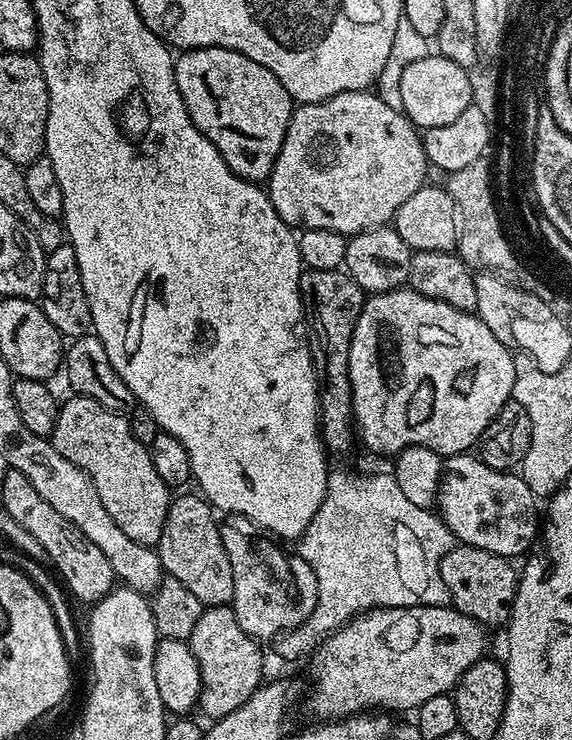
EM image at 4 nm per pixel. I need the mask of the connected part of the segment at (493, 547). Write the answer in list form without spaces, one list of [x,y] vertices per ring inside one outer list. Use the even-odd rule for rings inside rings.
[[[470,454],[447,457],[443,476],[440,477],[438,506],[446,506],[448,517],[446,512],[438,512],[438,516],[447,528],[452,522],[454,530],[458,526],[456,522],[462,522],[459,543],[490,550],[499,556],[523,557],[538,540],[536,504],[538,498],[523,475],[499,472]]]

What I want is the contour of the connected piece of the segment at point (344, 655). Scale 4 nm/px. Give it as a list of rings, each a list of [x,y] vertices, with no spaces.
[[[419,604],[409,608],[370,608],[359,616],[353,616],[310,653],[312,697],[308,704],[316,715],[313,717],[320,722],[331,722],[369,710],[404,712],[407,708],[420,708],[422,702],[438,694],[451,693],[462,674],[466,674],[474,662],[485,659],[488,640],[484,632],[485,625],[462,615],[451,606]]]

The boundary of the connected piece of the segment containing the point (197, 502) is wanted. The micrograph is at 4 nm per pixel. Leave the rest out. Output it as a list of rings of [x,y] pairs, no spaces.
[[[195,495],[177,500],[175,497],[169,503],[158,545],[160,565],[171,579],[182,582],[200,604],[228,606],[234,594],[234,574],[230,574],[230,558],[226,558],[226,546],[222,546],[217,513],[203,495]]]

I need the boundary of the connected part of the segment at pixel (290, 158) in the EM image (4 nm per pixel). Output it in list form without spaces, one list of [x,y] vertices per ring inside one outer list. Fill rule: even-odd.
[[[372,90],[343,92],[337,96],[326,98],[322,102],[299,105],[293,111],[290,126],[286,130],[286,138],[282,142],[282,150],[278,154],[278,158],[272,167],[272,173],[268,175],[266,181],[266,191],[268,197],[272,200],[274,210],[278,210],[281,218],[293,229],[334,230],[335,232],[341,232],[346,238],[351,238],[356,233],[365,232],[371,228],[383,228],[391,225],[395,221],[398,206],[402,206],[402,202],[406,202],[406,198],[410,198],[410,194],[414,194],[418,189],[425,187],[426,184],[424,175],[427,174],[428,168],[430,169],[430,156],[426,148],[424,152],[424,144],[420,141],[419,135],[421,136],[421,133],[416,125],[404,115],[403,111],[386,106],[382,98]]]

